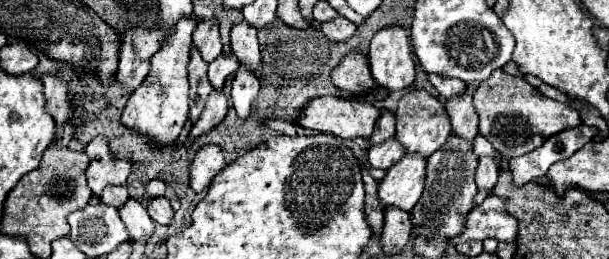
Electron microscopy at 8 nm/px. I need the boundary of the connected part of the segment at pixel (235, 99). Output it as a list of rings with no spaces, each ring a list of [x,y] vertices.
[[[238,69],[232,79],[232,103],[236,109],[236,115],[240,119],[248,119],[252,111],[252,103],[258,97],[260,81],[254,73],[248,73],[248,69]]]

